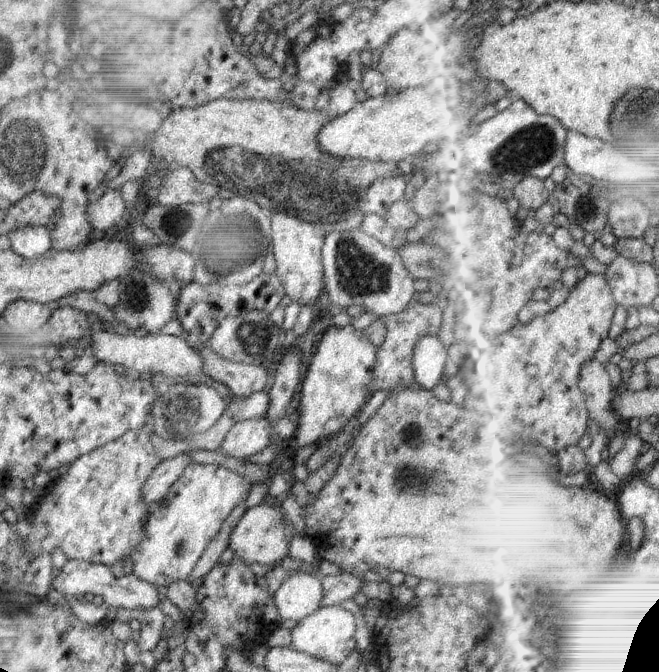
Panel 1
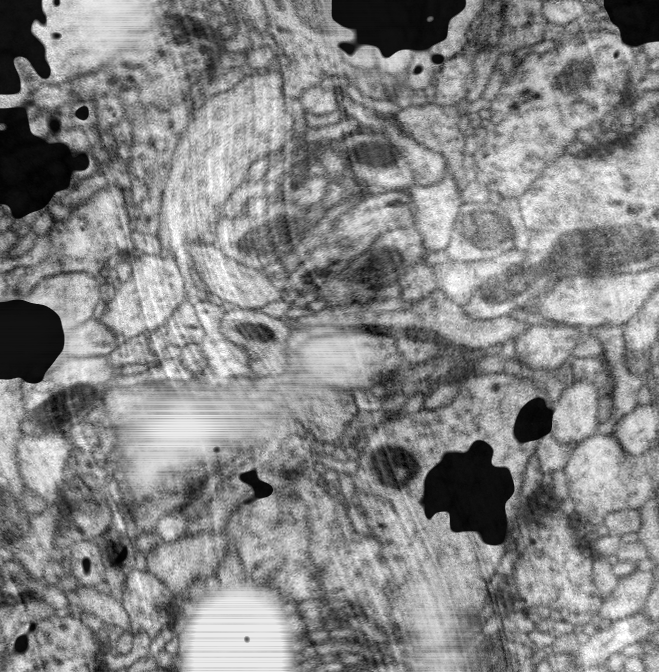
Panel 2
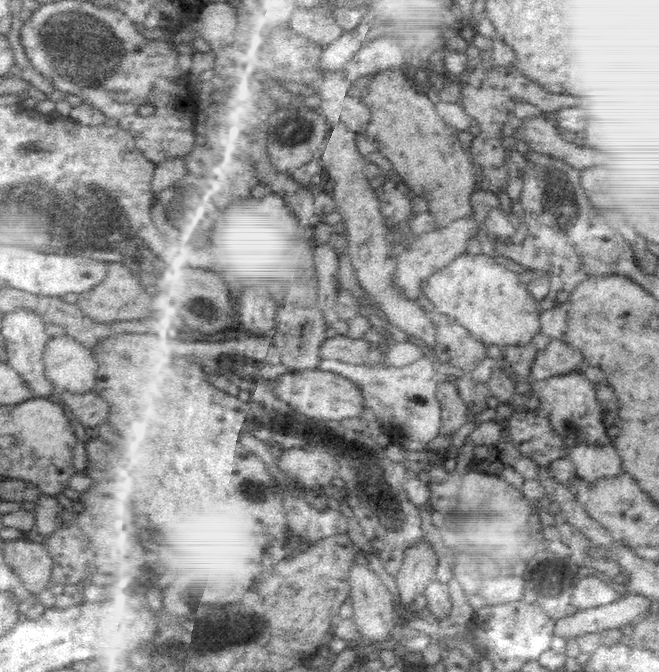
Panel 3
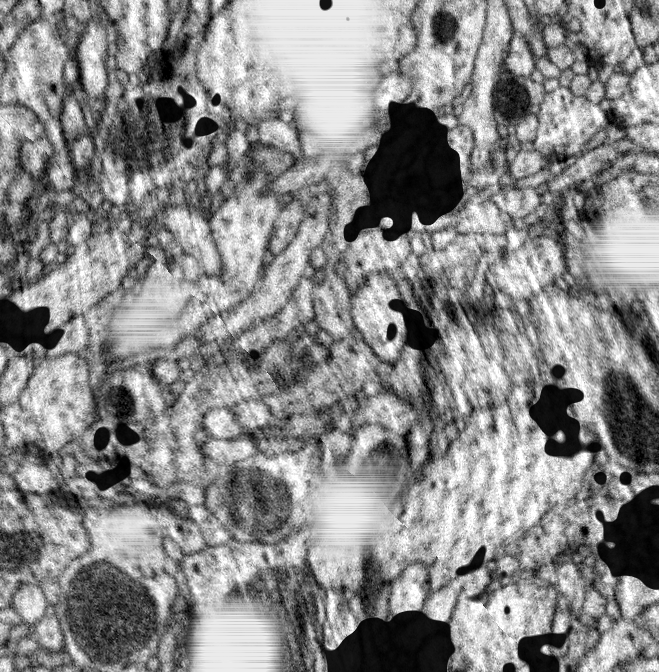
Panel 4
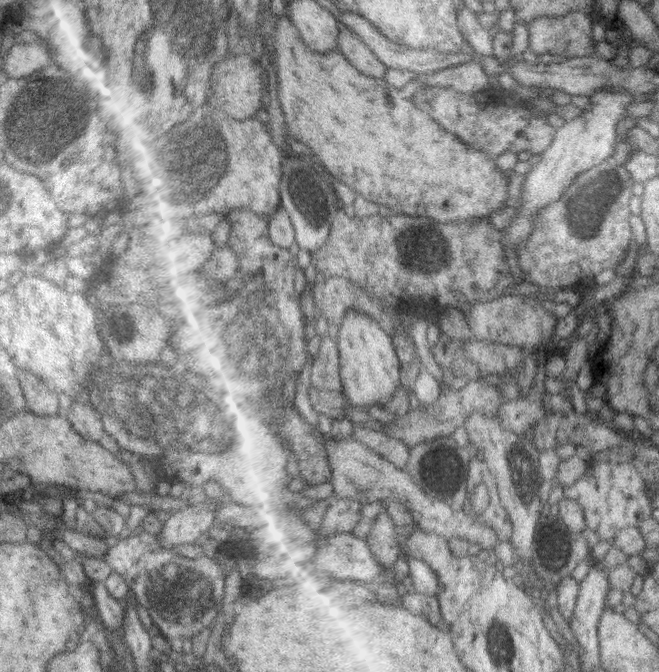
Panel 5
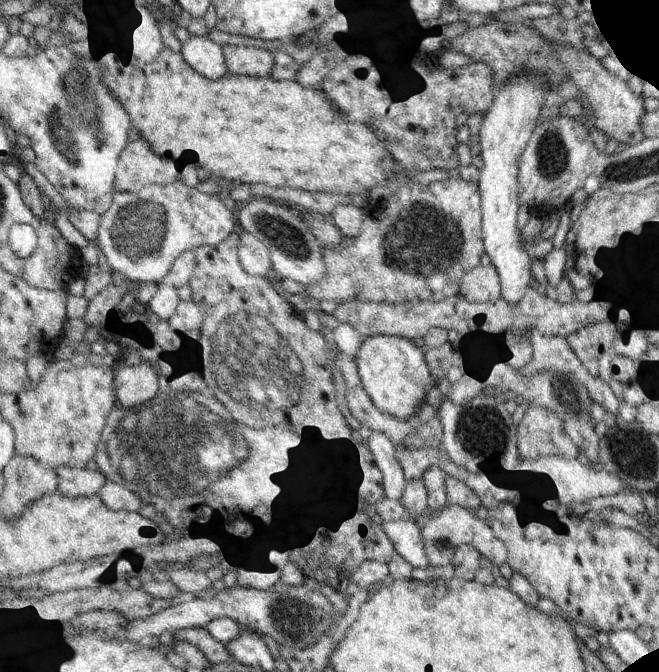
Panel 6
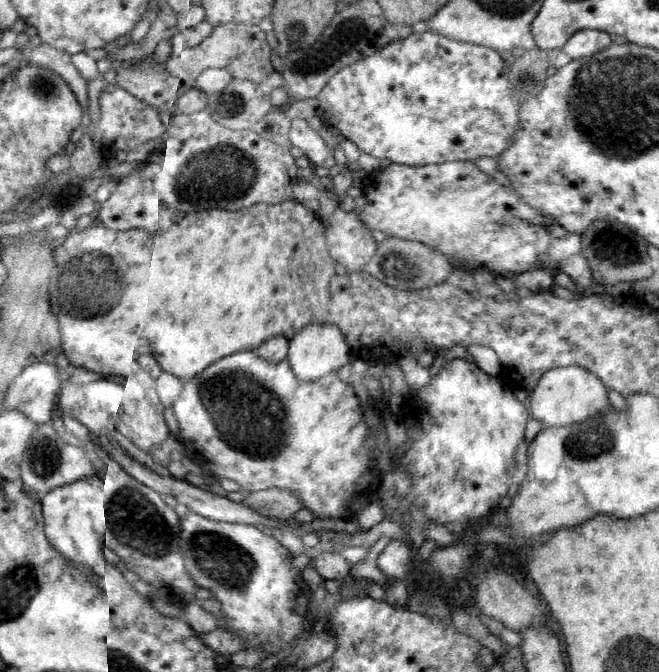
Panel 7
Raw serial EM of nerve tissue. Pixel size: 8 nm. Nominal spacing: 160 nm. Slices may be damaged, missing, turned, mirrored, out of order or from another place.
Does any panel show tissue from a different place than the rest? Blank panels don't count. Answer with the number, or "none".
7

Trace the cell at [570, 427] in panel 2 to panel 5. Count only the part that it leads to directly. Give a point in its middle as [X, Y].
[316, 25]

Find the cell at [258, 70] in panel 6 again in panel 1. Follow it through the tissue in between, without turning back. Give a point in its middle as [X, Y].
[336, 589]

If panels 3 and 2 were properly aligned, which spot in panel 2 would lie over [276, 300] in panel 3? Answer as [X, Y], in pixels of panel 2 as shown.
[388, 298]

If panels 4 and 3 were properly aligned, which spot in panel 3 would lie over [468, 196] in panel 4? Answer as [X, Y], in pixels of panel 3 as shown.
[449, 520]

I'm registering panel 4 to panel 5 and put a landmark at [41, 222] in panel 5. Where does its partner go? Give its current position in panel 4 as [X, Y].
[82, 507]

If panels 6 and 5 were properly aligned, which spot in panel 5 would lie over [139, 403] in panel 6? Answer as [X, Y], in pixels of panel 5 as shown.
[129, 350]

